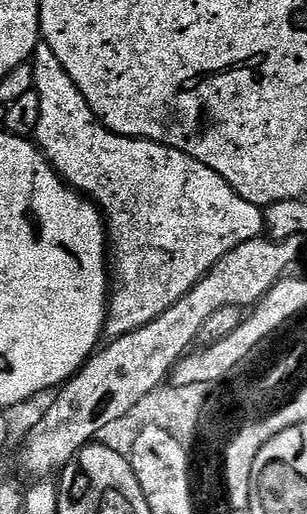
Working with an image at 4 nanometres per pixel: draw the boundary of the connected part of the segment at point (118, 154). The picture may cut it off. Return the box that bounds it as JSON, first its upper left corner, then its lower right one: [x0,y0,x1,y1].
[31,43,265,340]

